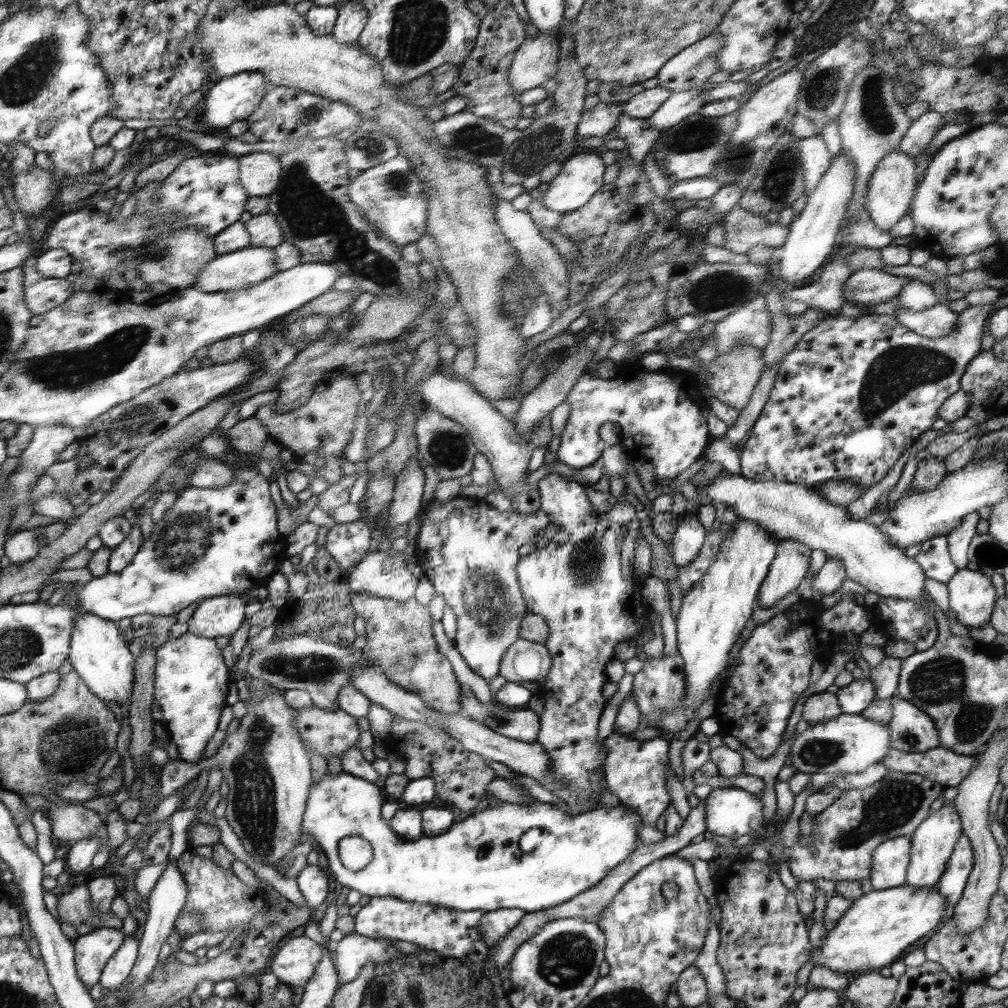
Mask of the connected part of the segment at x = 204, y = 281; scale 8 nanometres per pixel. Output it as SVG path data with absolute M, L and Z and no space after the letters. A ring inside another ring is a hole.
M250 246L228 254L218 254L203 268L194 287L212 292L244 290L266 281L267 278L274 276L279 271L278 258L276 258L273 248Z

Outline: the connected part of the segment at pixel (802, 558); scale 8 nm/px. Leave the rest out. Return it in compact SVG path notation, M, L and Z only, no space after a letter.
M783 539L778 548L779 553L760 589L759 601L762 608L771 608L785 594L796 589L808 574L811 548L807 544Z

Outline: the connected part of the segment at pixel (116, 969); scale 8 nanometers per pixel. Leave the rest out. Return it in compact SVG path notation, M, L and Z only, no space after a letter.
M135 934L129 935L128 940L123 942L119 952L107 963L98 987L113 991L120 988L127 981L132 968L139 959L138 945L140 945L140 942Z

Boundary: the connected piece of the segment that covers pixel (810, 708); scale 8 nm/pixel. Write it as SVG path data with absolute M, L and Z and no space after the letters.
M827 691L814 693L804 702L802 726L816 726L821 722L832 720L842 713L835 694Z

